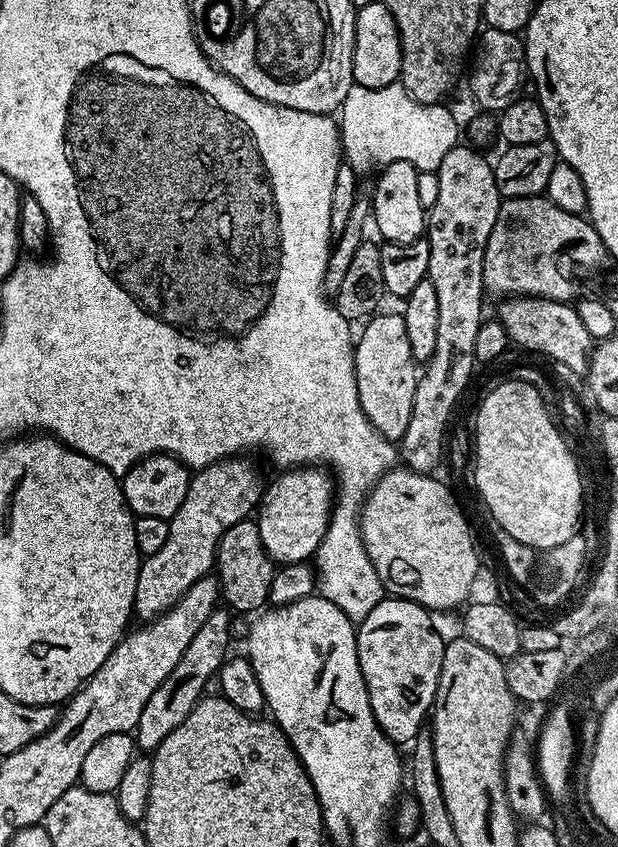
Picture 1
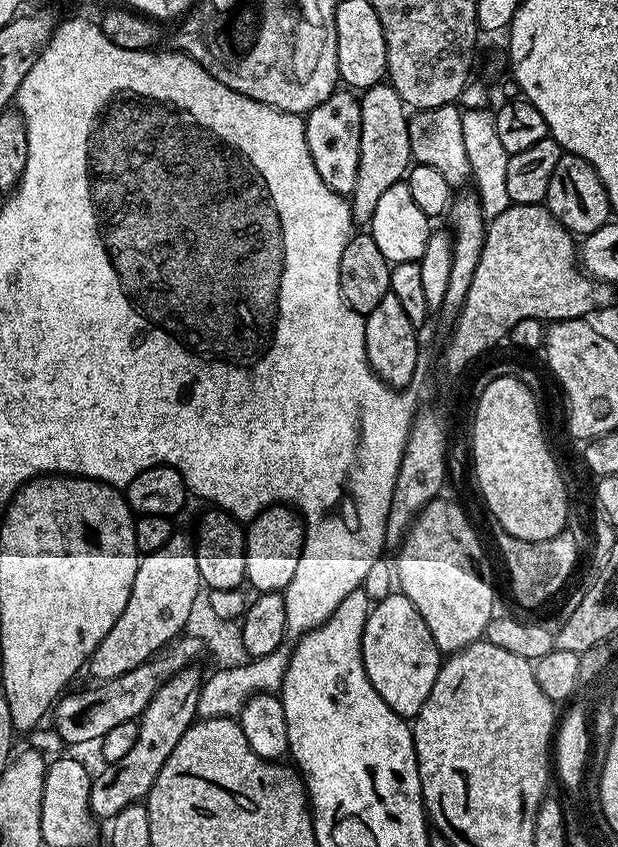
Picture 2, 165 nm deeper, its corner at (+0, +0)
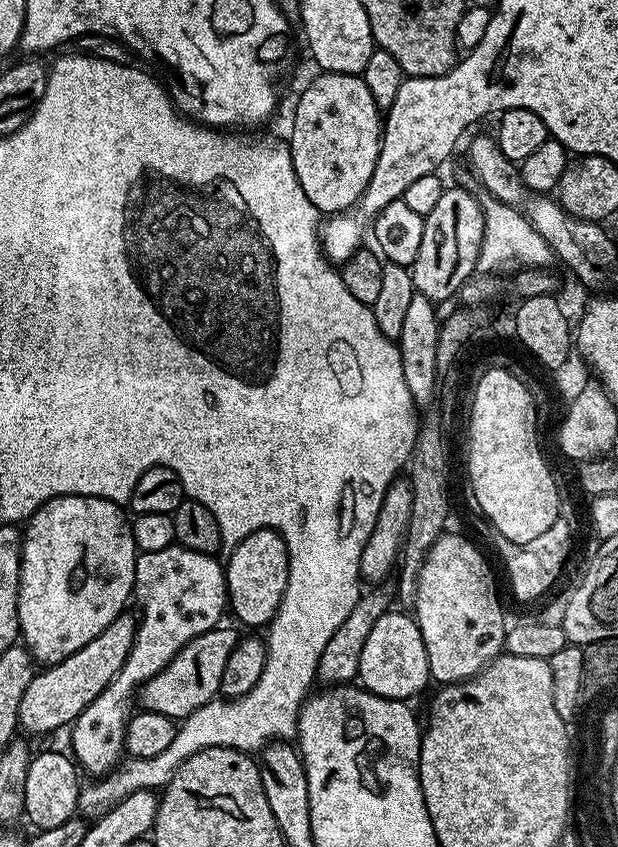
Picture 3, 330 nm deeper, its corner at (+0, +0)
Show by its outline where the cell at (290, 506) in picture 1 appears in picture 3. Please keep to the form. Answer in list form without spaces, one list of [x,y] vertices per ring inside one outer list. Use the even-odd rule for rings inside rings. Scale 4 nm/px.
[[[263,528],[246,538],[242,538],[240,544],[231,549],[232,557],[226,560],[226,575],[228,578],[228,602],[230,612],[237,616],[244,624],[249,624],[249,629],[256,630],[256,627],[267,626],[271,624],[276,616],[276,611],[280,604],[286,598],[289,591],[288,586],[288,551],[286,542],[280,537],[280,533],[275,532],[272,528]]]

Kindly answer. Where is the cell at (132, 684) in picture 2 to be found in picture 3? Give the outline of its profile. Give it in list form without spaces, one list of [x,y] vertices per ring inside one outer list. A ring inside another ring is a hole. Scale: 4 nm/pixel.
[[[224,627],[211,628],[206,634],[198,634],[198,638],[186,642],[176,657],[139,689],[138,700],[144,703],[141,704],[143,711],[166,714],[171,720],[179,722],[194,714],[198,706],[206,706],[206,702],[217,699],[222,670],[238,641],[238,633]]]

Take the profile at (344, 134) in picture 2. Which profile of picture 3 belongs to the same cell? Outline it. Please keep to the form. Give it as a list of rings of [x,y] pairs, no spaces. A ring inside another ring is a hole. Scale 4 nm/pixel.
[[[326,71],[319,75],[296,104],[296,113],[292,116],[292,137],[287,137],[286,143],[292,152],[294,174],[298,174],[302,190],[306,190],[306,198],[314,202],[321,214],[335,214],[347,212],[360,203],[360,196],[374,174],[382,139],[382,109],[374,102],[370,90],[366,90],[363,75]]]

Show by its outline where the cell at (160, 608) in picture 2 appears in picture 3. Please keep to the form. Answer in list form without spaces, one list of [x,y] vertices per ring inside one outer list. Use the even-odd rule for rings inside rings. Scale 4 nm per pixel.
[[[121,614],[98,634],[98,638],[90,638],[82,650],[70,654],[70,658],[62,658],[62,662],[44,666],[33,675],[30,686],[26,686],[26,694],[22,694],[19,727],[28,732],[37,732],[44,736],[47,732],[56,732],[59,728],[67,729],[73,720],[78,719],[82,710],[110,686],[110,682],[118,674],[130,652],[134,642],[134,634],[138,623],[135,615]]]

